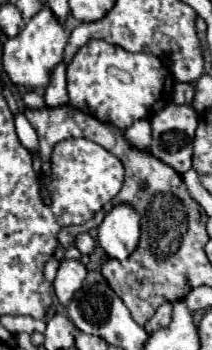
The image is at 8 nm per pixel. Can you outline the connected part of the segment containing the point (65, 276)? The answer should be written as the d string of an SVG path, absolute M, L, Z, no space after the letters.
M64 259L60 263L58 275L54 279L54 289L56 289L58 303L62 307L66 307L72 301L72 297L76 295L76 291L80 291L84 279L86 279L86 267L80 261Z

